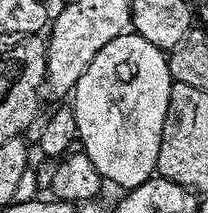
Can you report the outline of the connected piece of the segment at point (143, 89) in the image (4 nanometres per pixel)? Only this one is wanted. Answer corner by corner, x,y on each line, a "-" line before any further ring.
133,30
112,38
112,42
108,42
108,46
104,46
104,50
100,50
92,62
88,62
88,70
84,70
72,93
72,107
81,149
92,159
101,179
130,191
155,175
172,84
167,53
152,46
148,38

